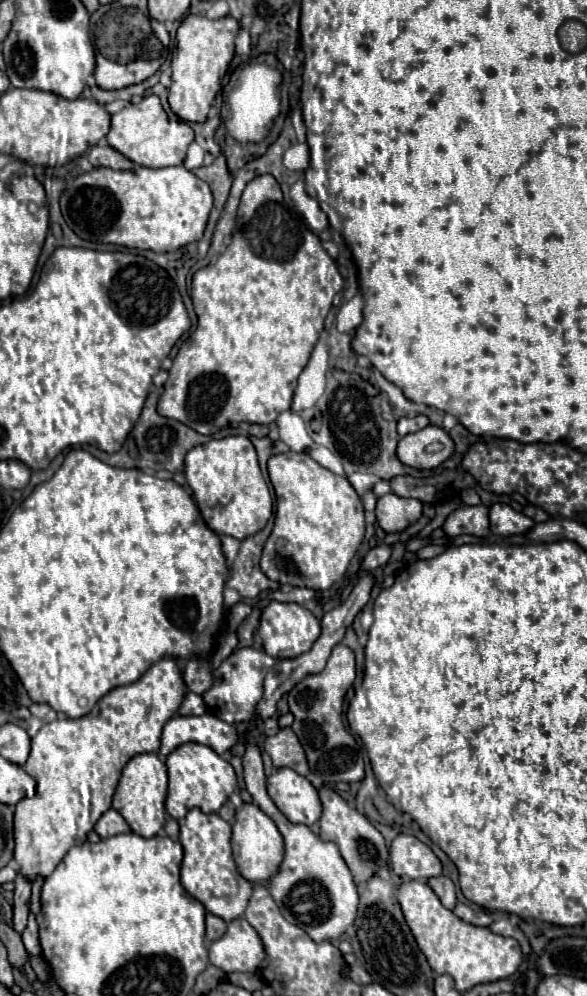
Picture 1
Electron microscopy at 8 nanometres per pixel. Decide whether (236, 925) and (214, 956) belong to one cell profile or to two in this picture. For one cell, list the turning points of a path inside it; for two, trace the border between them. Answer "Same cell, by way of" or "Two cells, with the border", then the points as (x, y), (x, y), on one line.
Same cell, by way of (235, 944)

